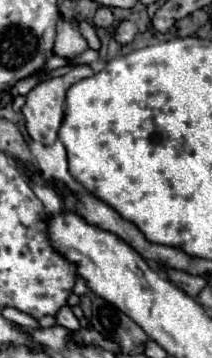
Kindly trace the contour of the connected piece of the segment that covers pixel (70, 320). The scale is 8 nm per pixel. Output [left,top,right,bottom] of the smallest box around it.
[57,307,81,331]

